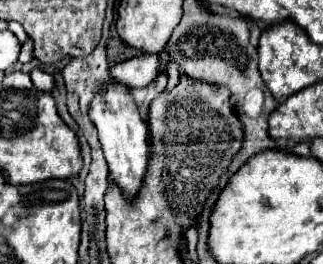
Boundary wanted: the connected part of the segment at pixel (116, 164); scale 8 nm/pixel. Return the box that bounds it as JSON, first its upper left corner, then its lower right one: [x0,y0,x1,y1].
[90,83,150,199]

